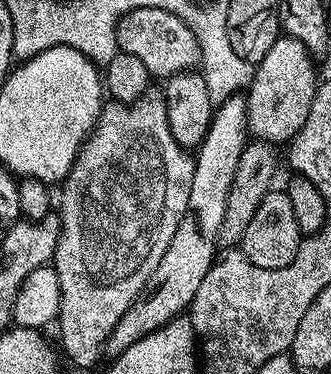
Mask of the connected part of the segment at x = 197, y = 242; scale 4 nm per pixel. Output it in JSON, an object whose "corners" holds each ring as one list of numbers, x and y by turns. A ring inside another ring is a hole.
{"corners":[[236,95,224,101,214,110,211,126,194,154,193,183,189,187,189,203,173,239,161,255,161,263,149,275,145,287,139,292,139,298,125,311,121,323,113,329,107,340,105,350,108,358,122,355,137,339,145,339,153,331,165,327,173,318,186,314,191,301,197,295,197,287,204,282,212,264,217,260,219,232,223,230,225,202,229,199,229,187,233,185,233,175,237,175,237,162,241,160,241,151,249,144,247,132,247,99]]}

